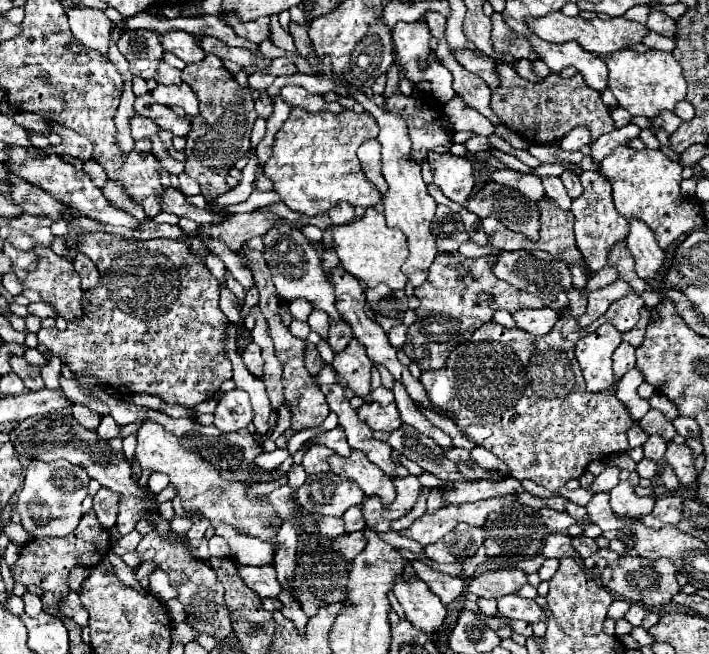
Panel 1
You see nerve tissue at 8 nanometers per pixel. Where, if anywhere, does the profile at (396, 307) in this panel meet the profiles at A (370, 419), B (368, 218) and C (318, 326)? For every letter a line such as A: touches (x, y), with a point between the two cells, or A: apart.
A: apart
B: touches (378, 284)
C: apart

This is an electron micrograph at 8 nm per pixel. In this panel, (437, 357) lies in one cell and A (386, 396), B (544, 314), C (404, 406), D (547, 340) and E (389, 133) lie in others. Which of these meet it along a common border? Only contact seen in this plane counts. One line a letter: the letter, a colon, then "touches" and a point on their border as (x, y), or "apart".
A: apart
B: touches (528, 308)
C: apart
D: touches (456, 346)
E: touches (427, 273)

